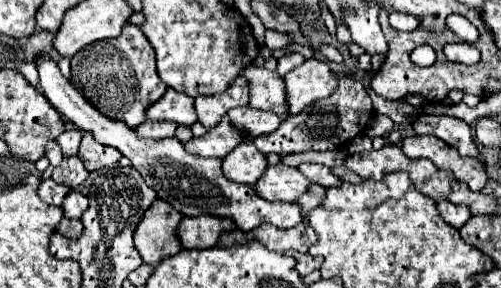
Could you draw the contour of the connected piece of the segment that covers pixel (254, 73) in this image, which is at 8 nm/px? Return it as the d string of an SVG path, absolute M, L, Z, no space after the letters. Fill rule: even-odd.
M252 63L252 67L242 69L242 77L250 83L250 107L274 111L280 119L288 117L284 81L276 71Z

